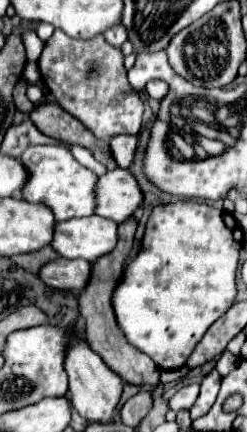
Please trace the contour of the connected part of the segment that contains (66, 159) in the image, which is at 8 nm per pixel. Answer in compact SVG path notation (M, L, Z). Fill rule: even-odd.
M37 145L25 149L19 161L27 169L27 181L21 189L21 197L29 203L41 203L53 211L55 221L67 221L71 217L85 217L93 213L93 187L97 175L75 161L67 145Z

